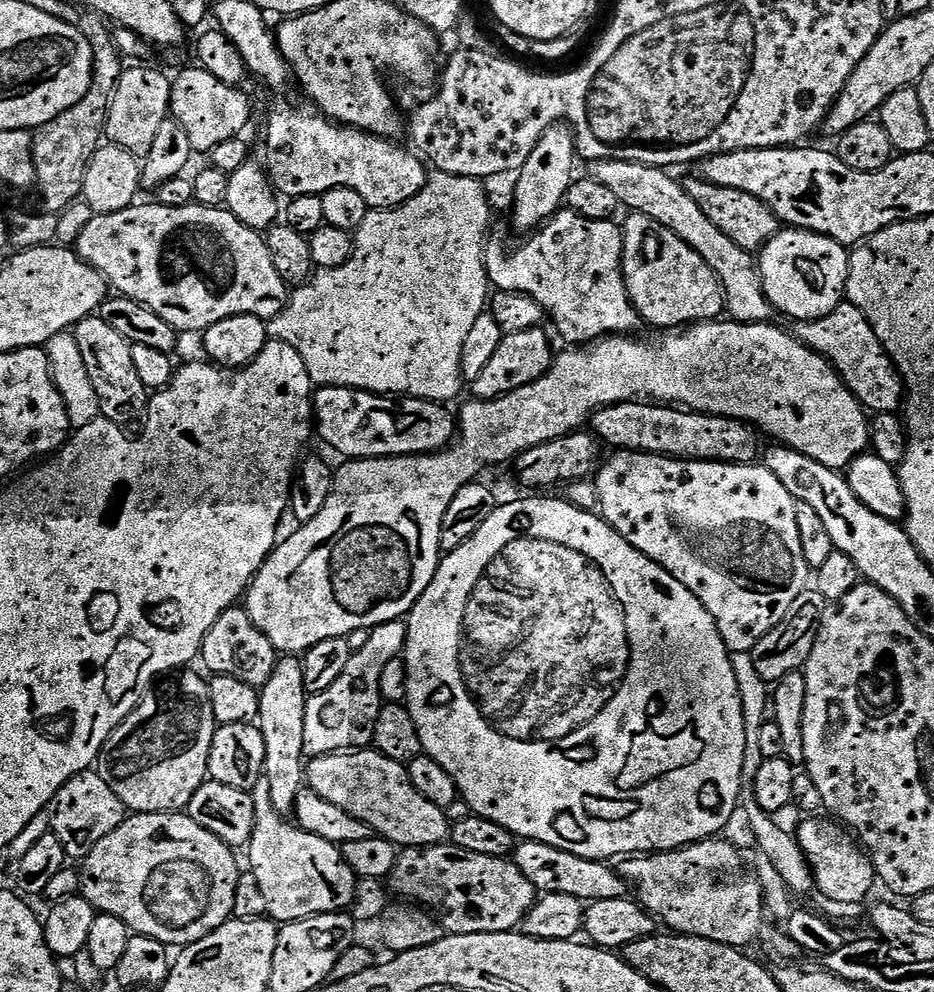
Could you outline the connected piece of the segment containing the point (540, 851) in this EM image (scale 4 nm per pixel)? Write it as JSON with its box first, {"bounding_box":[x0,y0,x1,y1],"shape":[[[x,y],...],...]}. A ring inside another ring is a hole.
{"bounding_box":[514,840,630,900],"shape":[[[524,840],[517,843],[514,851],[514,863],[534,887],[537,893],[574,894],[579,900],[622,900],[629,895],[630,885],[619,871],[616,872],[607,863],[587,860],[578,854],[558,850],[558,846],[543,844],[537,840]]]}

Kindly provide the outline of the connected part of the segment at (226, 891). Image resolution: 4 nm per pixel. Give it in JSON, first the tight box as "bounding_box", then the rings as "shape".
{"bounding_box":[82,812,242,946],"shape":[[[137,812],[125,818],[122,826],[118,826],[118,830],[106,834],[106,838],[102,838],[102,842],[93,846],[91,854],[82,864],[82,894],[92,903],[97,913],[122,918],[122,922],[126,922],[128,931],[135,935],[149,936],[169,946],[187,946],[206,938],[214,930],[218,930],[218,926],[222,926],[227,920],[233,919],[234,898],[242,875],[242,868],[236,865],[236,856],[237,853],[233,849],[223,844],[214,834],[210,834],[210,830],[198,826],[198,822],[194,822],[187,814]]]}

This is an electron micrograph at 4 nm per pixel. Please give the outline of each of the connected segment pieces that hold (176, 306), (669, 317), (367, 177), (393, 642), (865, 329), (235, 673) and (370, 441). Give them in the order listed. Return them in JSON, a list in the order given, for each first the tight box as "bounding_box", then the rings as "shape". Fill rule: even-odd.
[{"bounding_box":[74,202,290,334],"shape":[[[151,202],[152,204],[133,203],[131,207],[118,210],[117,213],[102,213],[95,215],[88,226],[82,230],[81,236],[76,240],[74,245],[75,251],[90,265],[96,268],[104,275],[105,280],[113,289],[116,288],[121,297],[138,302],[142,306],[146,306],[150,310],[154,310],[154,314],[162,317],[169,326],[175,328],[177,333],[196,332],[203,334],[207,328],[214,326],[214,322],[222,322],[222,318],[230,318],[238,314],[250,314],[257,316],[265,322],[273,320],[275,316],[280,315],[290,299],[289,285],[285,284],[282,278],[278,278],[278,270],[274,270],[274,262],[270,258],[270,250],[268,249],[268,241],[259,231],[251,229],[250,226],[243,225],[226,207],[207,208],[198,203],[187,204],[186,206],[178,206],[171,208],[170,206],[162,206],[159,202]]]},{"bounding_box":[622,212,726,330],"shape":[[[637,212],[625,217],[625,220],[622,220],[624,281],[628,287],[628,296],[632,300],[632,305],[640,313],[641,321],[648,323],[649,320],[656,328],[668,328],[664,330],[680,330],[685,326],[712,322],[723,317],[726,312],[724,287],[721,286],[714,270],[710,270],[708,263],[689,244],[682,242],[682,238],[674,234],[674,230],[666,230],[662,222],[654,222],[654,218],[646,218],[646,214]]]},{"bounding_box":[266,106,430,209],"shape":[[[312,106],[308,108],[280,108],[268,120],[268,162],[266,171],[273,187],[281,197],[323,196],[326,190],[346,186],[358,190],[366,198],[369,209],[396,208],[416,199],[423,193],[430,172],[425,161],[415,151],[395,148],[391,139],[371,136],[369,132],[360,132],[357,128],[341,126],[318,114]]]},{"bounding_box":[304,620,408,757],"shape":[[[404,620],[386,622],[367,633],[368,641],[352,653],[342,678],[326,690],[309,695],[304,719],[305,757],[333,756],[335,752],[364,750],[372,744],[374,726],[382,707],[380,683],[386,662],[397,659],[408,641],[408,625]]]},{"bounding_box":[795,302,905,413],"shape":[[[842,302],[828,316],[823,316],[820,320],[797,323],[795,328],[796,339],[813,348],[831,363],[869,413],[901,411],[905,403],[905,377],[896,367],[891,354],[884,348],[884,343],[878,338],[878,334],[874,334],[862,310],[858,310],[850,302]],[[900,403],[902,403],[901,408]]]},{"bounding_box":[199,606,278,690],"shape":[[[233,606],[223,612],[214,626],[210,626],[200,647],[199,659],[204,660],[209,673],[238,678],[238,682],[246,682],[246,686],[259,690],[264,687],[270,674],[274,674],[278,653],[270,638],[266,638],[266,634],[254,626],[247,607]]]},{"bounding_box":[314,386,458,460],"shape":[[[330,386],[329,388],[317,387],[314,392],[314,428],[330,447],[336,452],[341,452],[348,460],[382,460],[385,456],[423,456],[429,452],[439,452],[453,443],[458,432],[458,420],[455,415],[447,412],[443,403],[434,400],[417,400],[415,398],[396,398],[387,394],[377,394],[375,392],[363,392],[357,388],[339,388]]]}]

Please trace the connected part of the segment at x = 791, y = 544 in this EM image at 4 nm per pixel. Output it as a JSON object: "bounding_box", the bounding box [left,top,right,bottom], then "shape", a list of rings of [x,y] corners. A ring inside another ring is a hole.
{"bounding_box":[594,450,810,653],"shape":[[[616,450],[611,454],[613,456],[609,460],[607,457],[594,473],[599,515],[604,517],[605,522],[613,530],[622,534],[622,538],[626,538],[630,546],[637,548],[642,555],[650,557],[655,564],[661,564],[671,576],[678,578],[678,582],[682,582],[682,586],[686,586],[686,590],[696,595],[705,610],[714,618],[716,628],[724,639],[729,653],[751,653],[756,643],[766,634],[770,634],[770,630],[774,630],[774,626],[778,626],[782,618],[786,618],[786,610],[790,610],[794,598],[798,598],[798,594],[806,591],[810,584],[810,569],[806,562],[806,554],[802,554],[802,538],[798,538],[798,514],[796,513],[798,501],[790,494],[790,490],[786,490],[786,486],[782,486],[782,482],[778,482],[778,478],[774,478],[772,471],[760,462],[725,464],[723,460],[685,460],[674,456],[656,456],[653,452],[623,450]]]}

